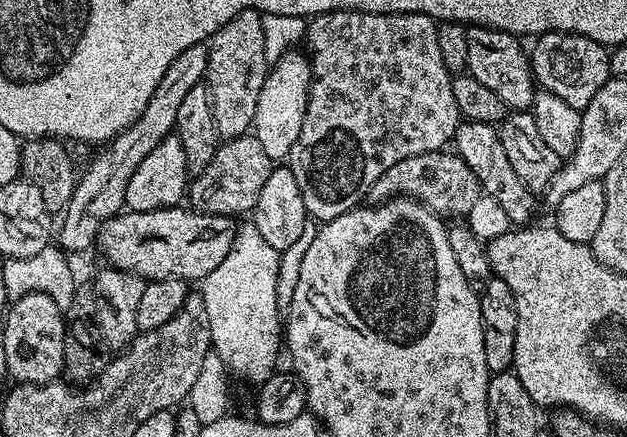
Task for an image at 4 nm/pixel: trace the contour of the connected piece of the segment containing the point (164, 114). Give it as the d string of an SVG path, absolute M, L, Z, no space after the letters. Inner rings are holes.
M204 42L191 44L191 48L179 52L179 56L171 60L167 72L163 72L163 80L159 80L159 88L155 88L139 120L131 123L116 138L104 143L98 149L101 151L94 156L93 163L86 170L80 171L77 187L67 207L69 218L62 222L60 219L59 229L55 234L56 245L61 250L73 256L83 253L84 250L92 251L103 223L126 209L127 184L131 184L135 168L143 164L143 159L151 153L151 148L155 148L174 133L181 102L186 98L187 92L191 92L191 88L202 85L208 63L209 47Z

